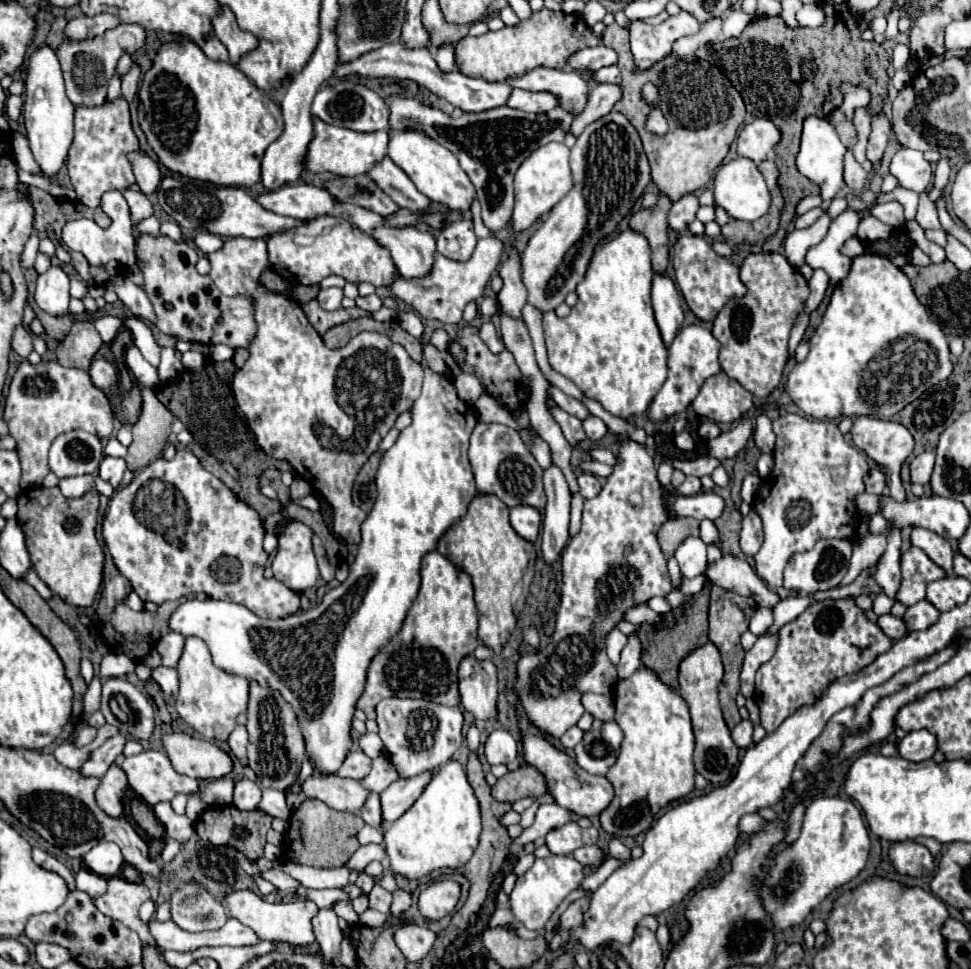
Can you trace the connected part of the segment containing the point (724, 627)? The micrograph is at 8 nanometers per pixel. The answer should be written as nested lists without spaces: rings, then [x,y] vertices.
[[[717,585],[711,587],[711,607],[709,607],[709,641],[719,649],[721,653],[721,659],[723,659],[723,667],[725,667],[725,677],[719,685],[719,701],[721,701],[721,709],[723,709],[723,717],[725,717],[725,723],[729,729],[733,729],[741,717],[739,717],[739,711],[737,711],[737,705],[735,705],[735,697],[739,693],[739,673],[741,673],[741,665],[743,665],[743,657],[745,657],[745,651],[739,643],[739,637],[747,631],[747,625],[749,625],[749,619],[753,617],[757,605],[753,599],[747,599],[747,597],[741,597],[741,595],[735,595],[731,591],[725,591]]]

